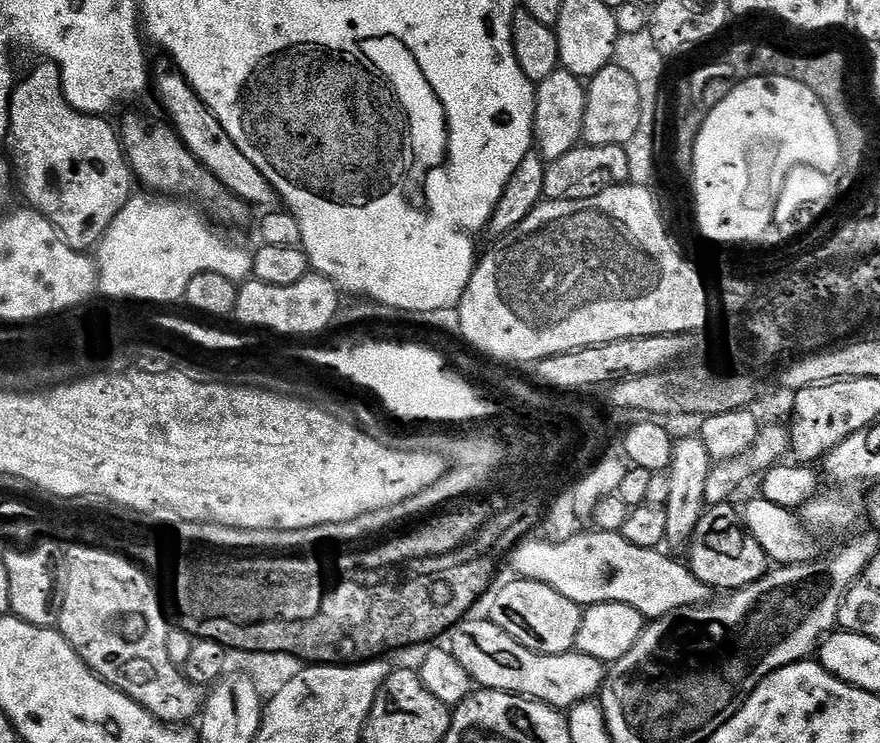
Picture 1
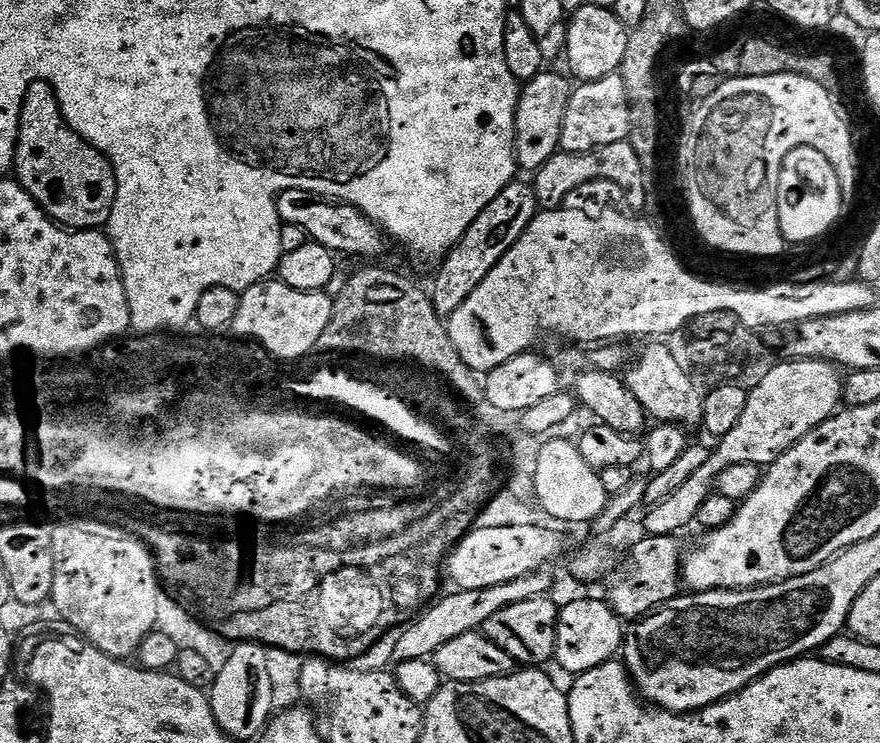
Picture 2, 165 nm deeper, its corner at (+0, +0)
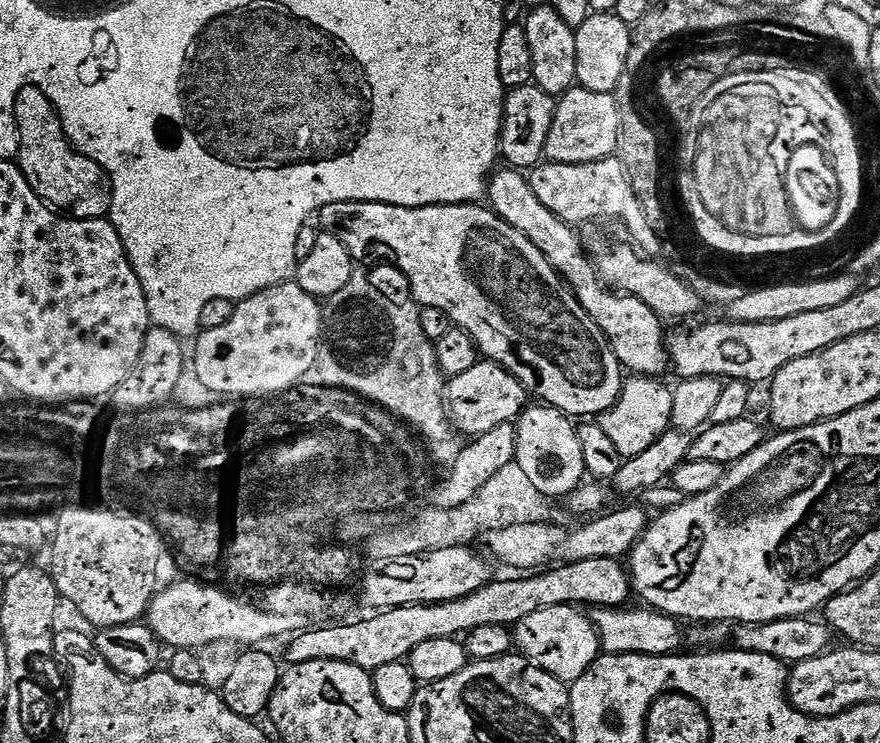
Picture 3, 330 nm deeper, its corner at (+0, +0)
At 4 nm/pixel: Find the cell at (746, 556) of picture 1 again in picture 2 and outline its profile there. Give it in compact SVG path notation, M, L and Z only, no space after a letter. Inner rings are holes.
M644 536L630 550L624 571L608 588L607 603L617 616L634 622L649 615L656 608L676 599L682 590L682 563L684 549L676 536Z

